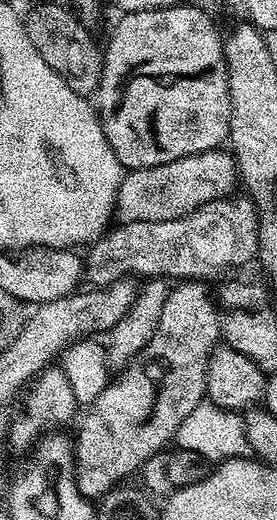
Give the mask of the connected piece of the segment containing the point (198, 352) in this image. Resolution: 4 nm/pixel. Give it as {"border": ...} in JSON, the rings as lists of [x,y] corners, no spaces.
{"border":[[[182,280],[171,289],[170,295],[164,300],[164,312],[160,312],[160,324],[156,328],[156,332],[152,336],[152,340],[148,340],[148,344],[134,357],[127,366],[121,367],[118,379],[112,384],[104,385],[103,391],[96,396],[94,402],[85,407],[86,415],[82,418],[82,423],[78,426],[78,439],[72,442],[74,448],[74,475],[76,476],[76,484],[80,488],[83,496],[91,500],[101,499],[102,495],[109,490],[115,489],[119,484],[125,483],[129,474],[137,475],[141,471],[142,465],[149,460],[150,457],[161,455],[166,449],[165,446],[173,443],[177,436],[177,429],[180,424],[188,416],[192,415],[193,409],[203,405],[206,398],[206,373],[208,372],[208,364],[210,363],[210,353],[214,347],[219,345],[220,335],[222,333],[222,323],[220,321],[219,307],[216,305],[216,298],[213,293],[206,291],[207,283],[202,280]]]}

